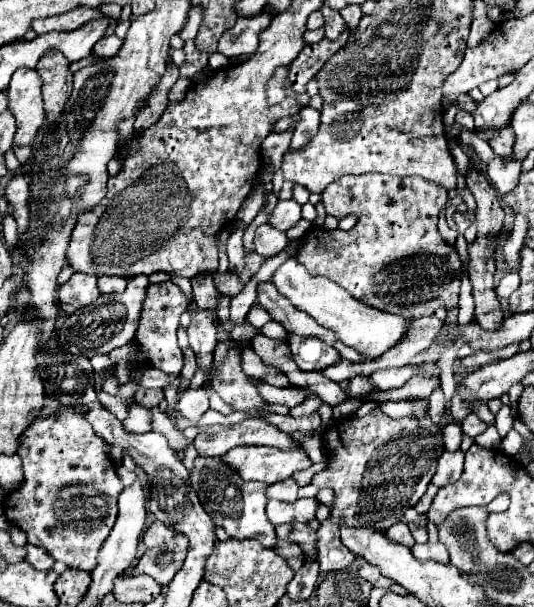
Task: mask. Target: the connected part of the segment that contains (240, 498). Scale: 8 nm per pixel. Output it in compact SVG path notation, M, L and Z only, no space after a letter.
M197 457L195 469L191 473L191 485L199 495L199 501L215 525L221 525L233 539L257 539L263 547L271 549L275 545L275 527L267 521L267 483L243 481L233 469L229 469L219 457Z

